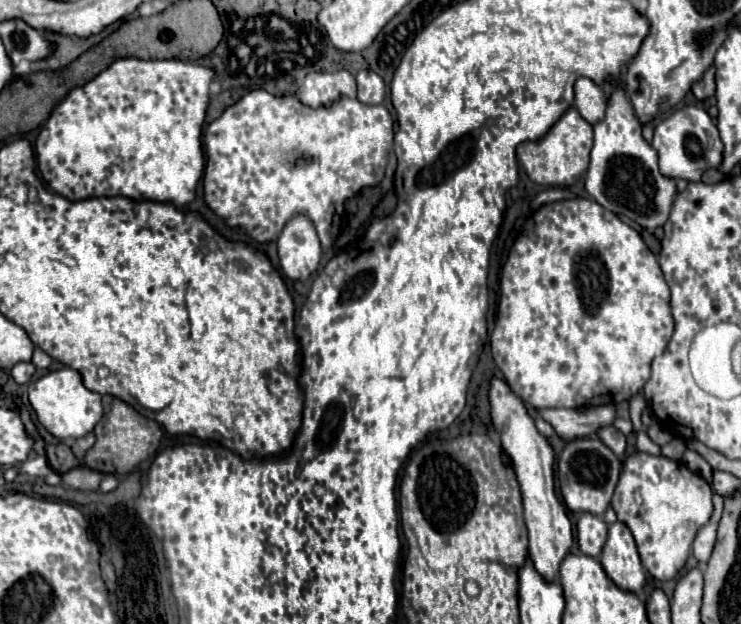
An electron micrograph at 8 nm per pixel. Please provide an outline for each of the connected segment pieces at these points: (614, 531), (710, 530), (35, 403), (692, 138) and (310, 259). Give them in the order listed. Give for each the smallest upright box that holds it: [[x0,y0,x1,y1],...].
[[600,520,646,592],[694,504,722,564],[28,368,102,440],[652,106,722,182],[278,214,322,280]]

